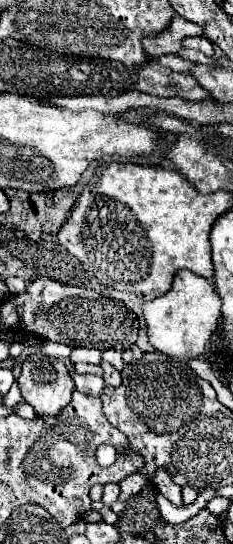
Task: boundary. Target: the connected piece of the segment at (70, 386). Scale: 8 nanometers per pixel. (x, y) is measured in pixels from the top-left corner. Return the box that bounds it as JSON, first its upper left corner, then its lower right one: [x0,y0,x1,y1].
[19,351,75,415]

